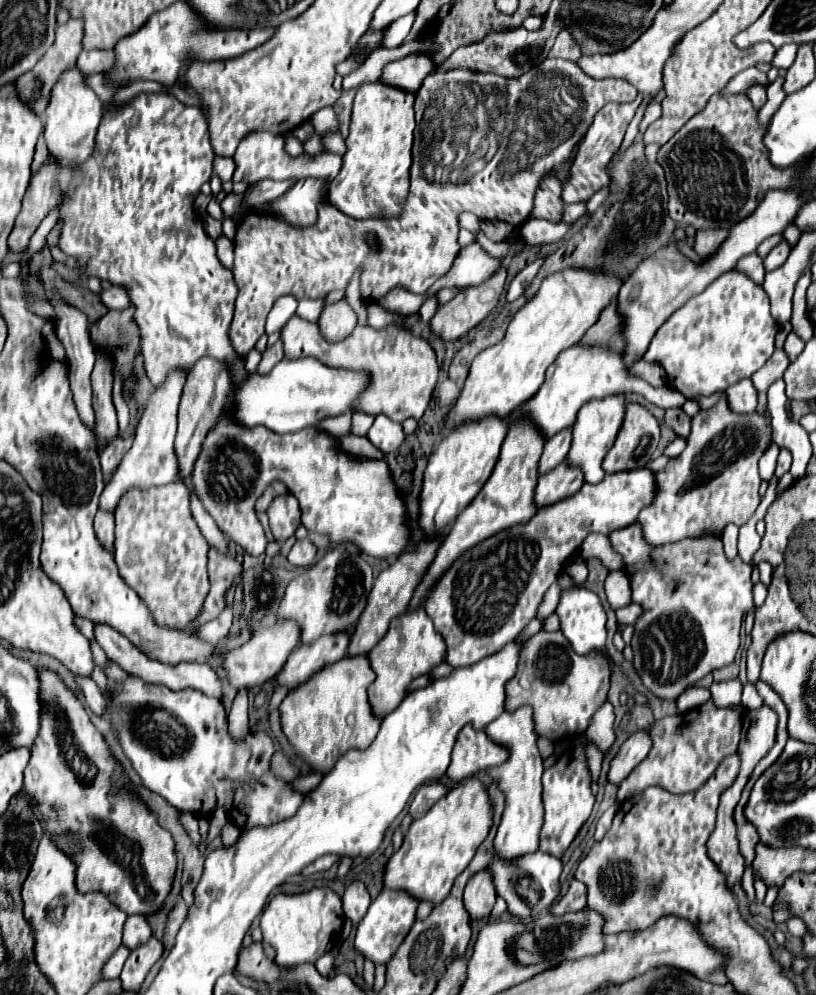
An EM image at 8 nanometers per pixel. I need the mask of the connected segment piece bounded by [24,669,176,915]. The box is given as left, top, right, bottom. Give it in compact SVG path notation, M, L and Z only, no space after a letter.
M38 669L42 679L42 697L46 711L42 713L42 727L32 747L30 763L24 771L24 793L36 801L36 807L42 817L42 827L46 833L52 833L56 845L74 861L76 865L76 887L82 893L92 891L92 883L98 883L98 889L122 911L130 913L154 913L162 907L164 897L170 891L174 871L176 871L176 851L172 835L162 829L154 815L146 807L130 797L110 797L110 773L114 763L110 759L110 749L104 743L104 737L92 725L88 713L76 695L60 681L52 671Z

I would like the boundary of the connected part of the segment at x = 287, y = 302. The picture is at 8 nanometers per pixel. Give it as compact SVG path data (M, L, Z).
M282 295L278 299L278 303L274 303L270 315L268 315L268 321L266 321L266 333L274 333L274 331L280 331L286 321L296 313L296 299L292 295Z

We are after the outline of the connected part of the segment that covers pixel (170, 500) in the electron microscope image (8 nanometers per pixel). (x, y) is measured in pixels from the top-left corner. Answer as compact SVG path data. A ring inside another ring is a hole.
M186 483L150 489L134 487L120 499L114 515L114 559L122 579L146 603L158 625L188 627L202 613L202 601L210 591L206 571L210 545L192 517L190 489Z

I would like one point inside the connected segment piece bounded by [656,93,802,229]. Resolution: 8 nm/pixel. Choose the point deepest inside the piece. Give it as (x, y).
(717, 170)

